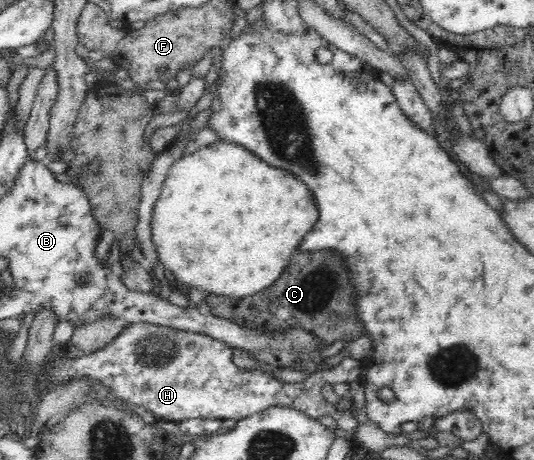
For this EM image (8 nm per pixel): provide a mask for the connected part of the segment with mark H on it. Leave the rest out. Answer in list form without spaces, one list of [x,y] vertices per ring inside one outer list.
[[[131,323],[113,338],[105,348],[91,352],[80,357],[69,357],[67,349],[63,354],[55,357],[48,364],[46,373],[42,379],[49,384],[57,384],[63,380],[69,380],[73,376],[85,375],[89,378],[100,380],[103,386],[109,386],[114,390],[117,398],[127,402],[143,406],[145,410],[152,412],[156,421],[169,421],[179,423],[193,418],[234,418],[237,421],[251,416],[253,413],[264,411],[270,406],[289,407],[307,413],[310,417],[318,419],[320,416],[332,416],[340,428],[353,435],[357,432],[359,422],[351,410],[339,411],[334,404],[327,402],[321,395],[321,388],[327,384],[347,382],[348,384],[363,374],[361,361],[351,357],[345,357],[332,369],[317,370],[301,382],[285,383],[274,376],[265,374],[262,370],[243,370],[232,359],[232,348],[221,340],[201,333],[178,330],[173,327],[151,325],[150,323]]]

